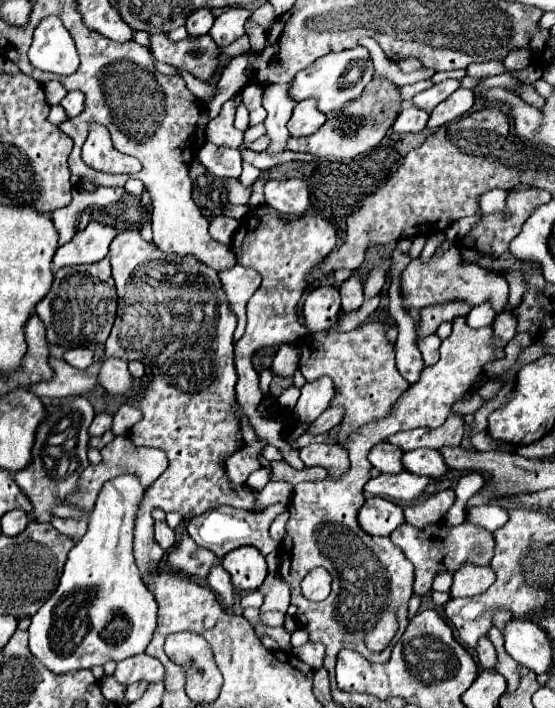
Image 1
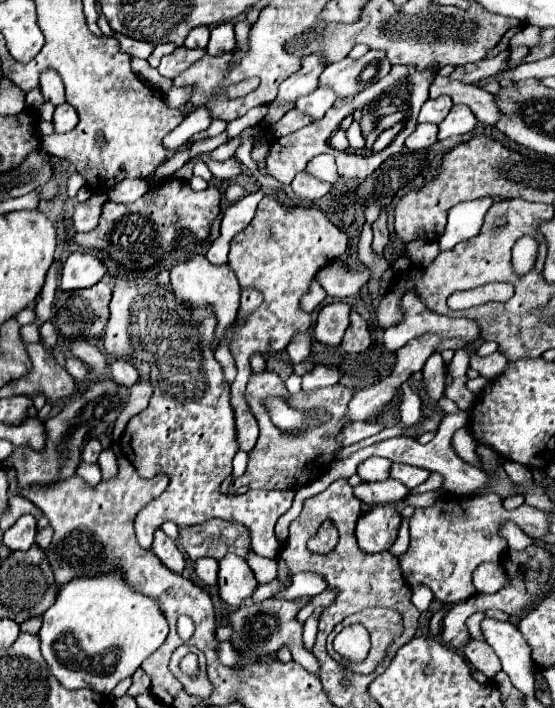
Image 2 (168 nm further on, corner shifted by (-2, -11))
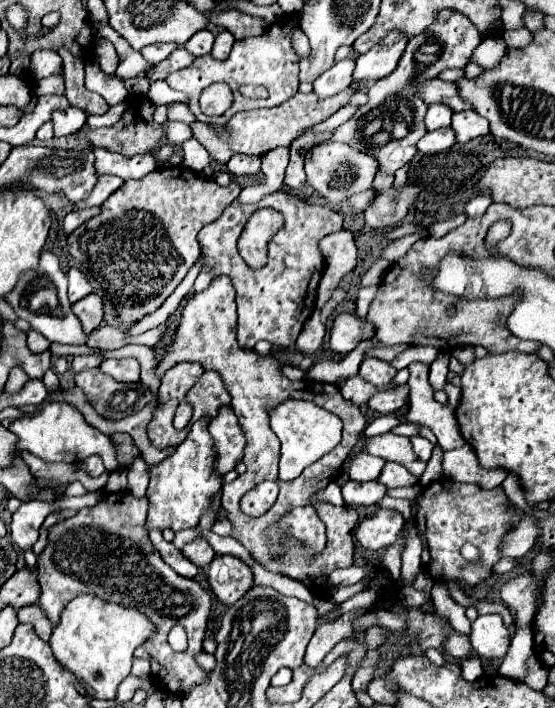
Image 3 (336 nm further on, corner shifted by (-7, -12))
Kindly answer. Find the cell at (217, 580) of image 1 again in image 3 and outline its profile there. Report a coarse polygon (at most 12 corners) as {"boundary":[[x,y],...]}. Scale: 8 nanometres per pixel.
{"boundary":[[207,540],[185,544],[185,554],[199,568],[209,566],[213,548]]}

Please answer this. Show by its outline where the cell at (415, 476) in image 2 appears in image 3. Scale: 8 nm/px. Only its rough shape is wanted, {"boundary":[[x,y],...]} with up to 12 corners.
{"boundary":[[387,462],[377,482],[387,488],[413,486],[411,476],[401,464]]}

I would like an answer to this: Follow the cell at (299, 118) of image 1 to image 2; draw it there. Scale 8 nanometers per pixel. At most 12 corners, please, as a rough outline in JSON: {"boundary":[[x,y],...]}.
{"boundary":[[318,87],[296,101],[296,109],[316,123],[334,105],[336,95]]}

